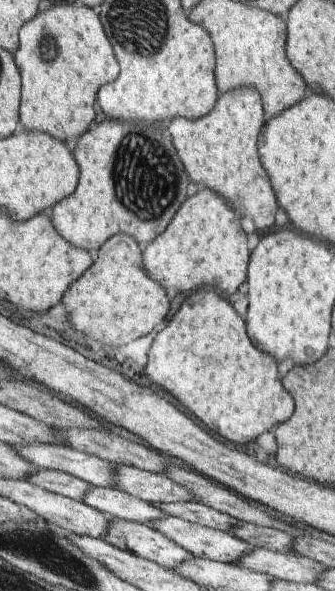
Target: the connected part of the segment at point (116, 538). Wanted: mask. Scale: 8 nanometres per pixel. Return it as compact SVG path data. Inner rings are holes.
M113 518L108 524L107 533L103 535L102 539L107 540L109 544L120 548L122 551L135 552L137 556L156 562L165 568L175 568L192 556L189 551L174 543L167 536L162 535L162 532L156 531L151 525L132 520Z

